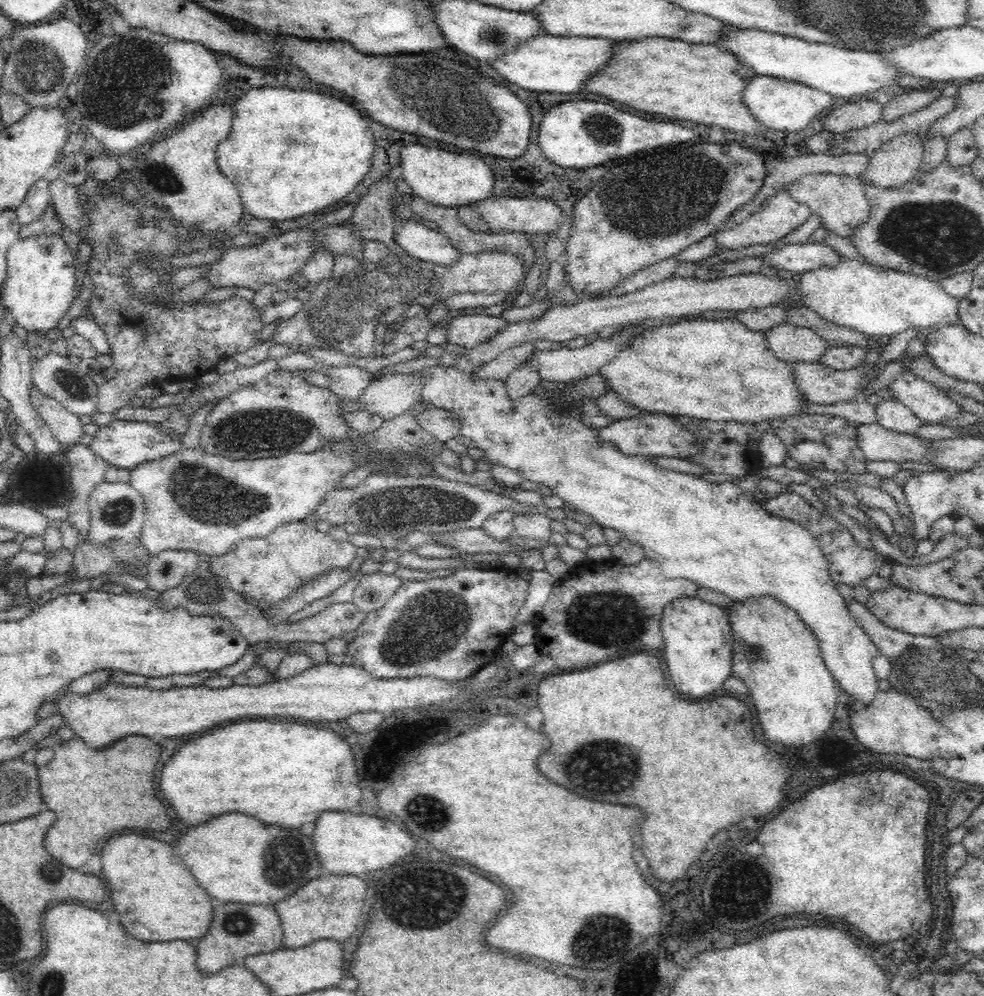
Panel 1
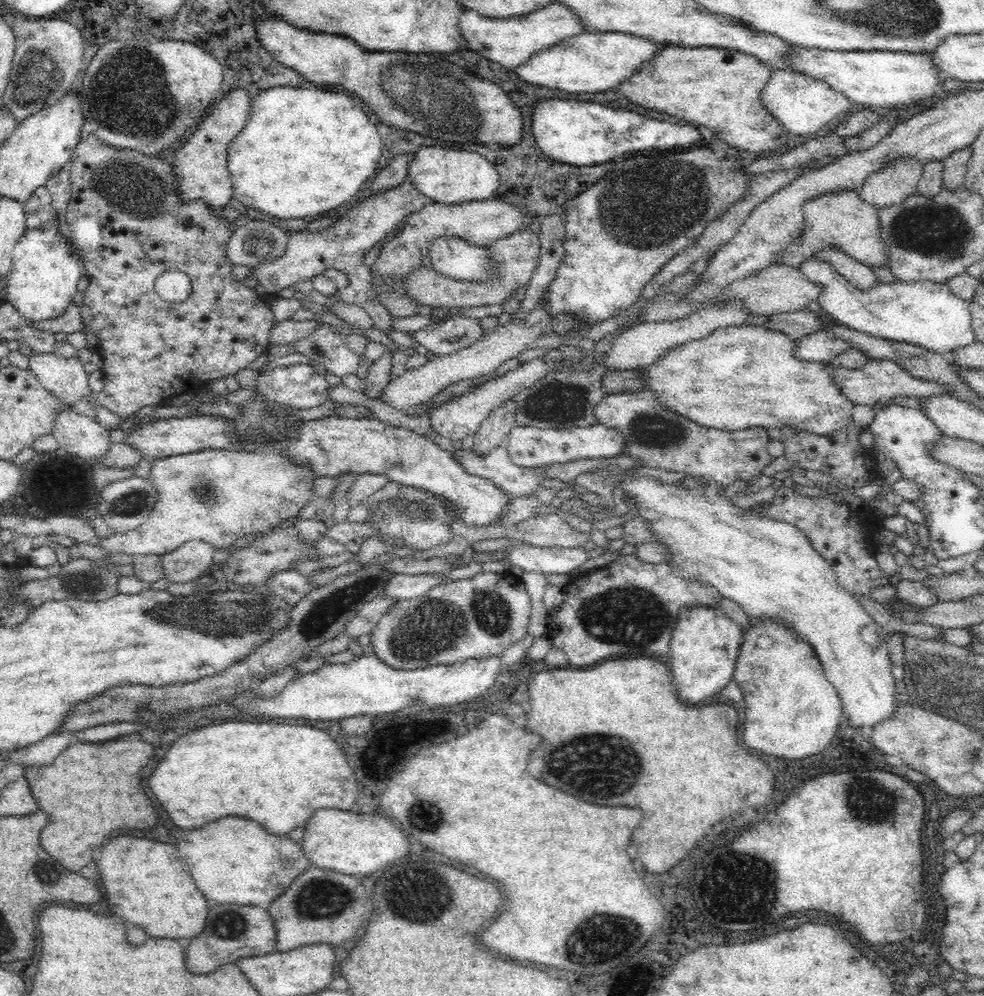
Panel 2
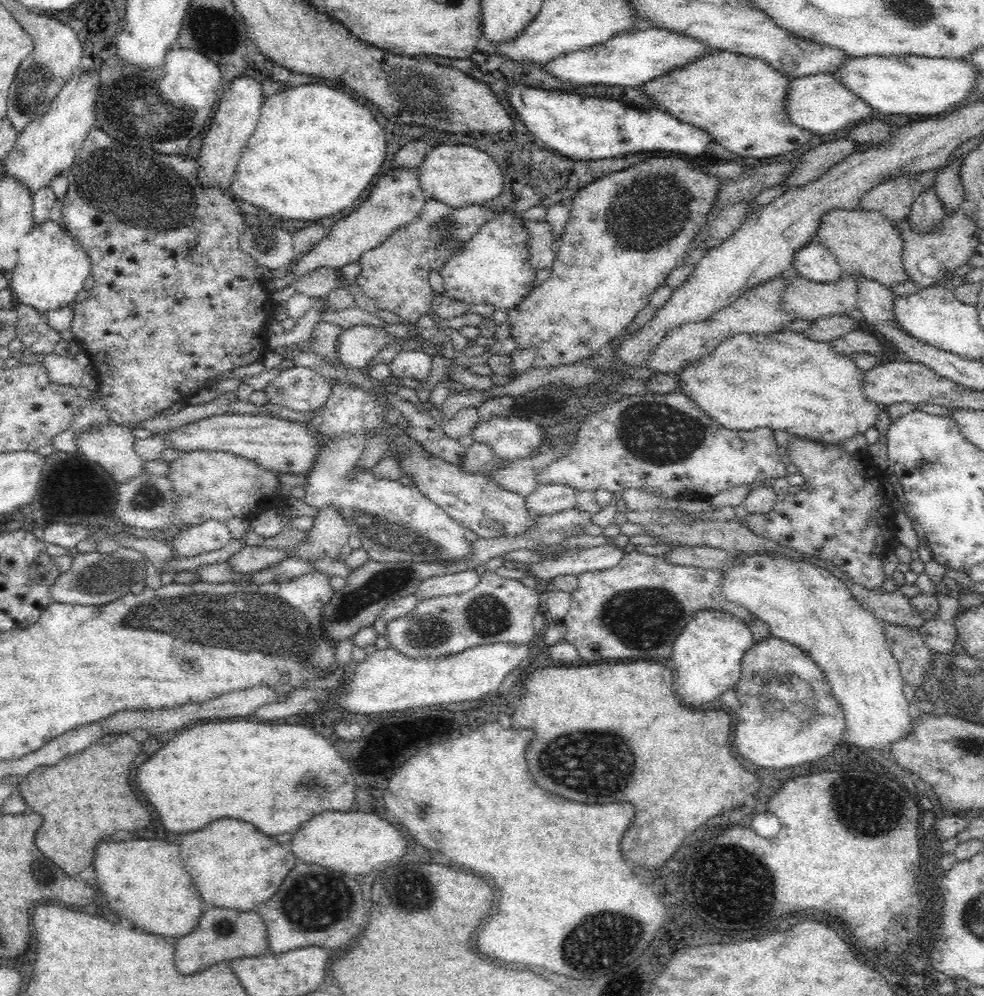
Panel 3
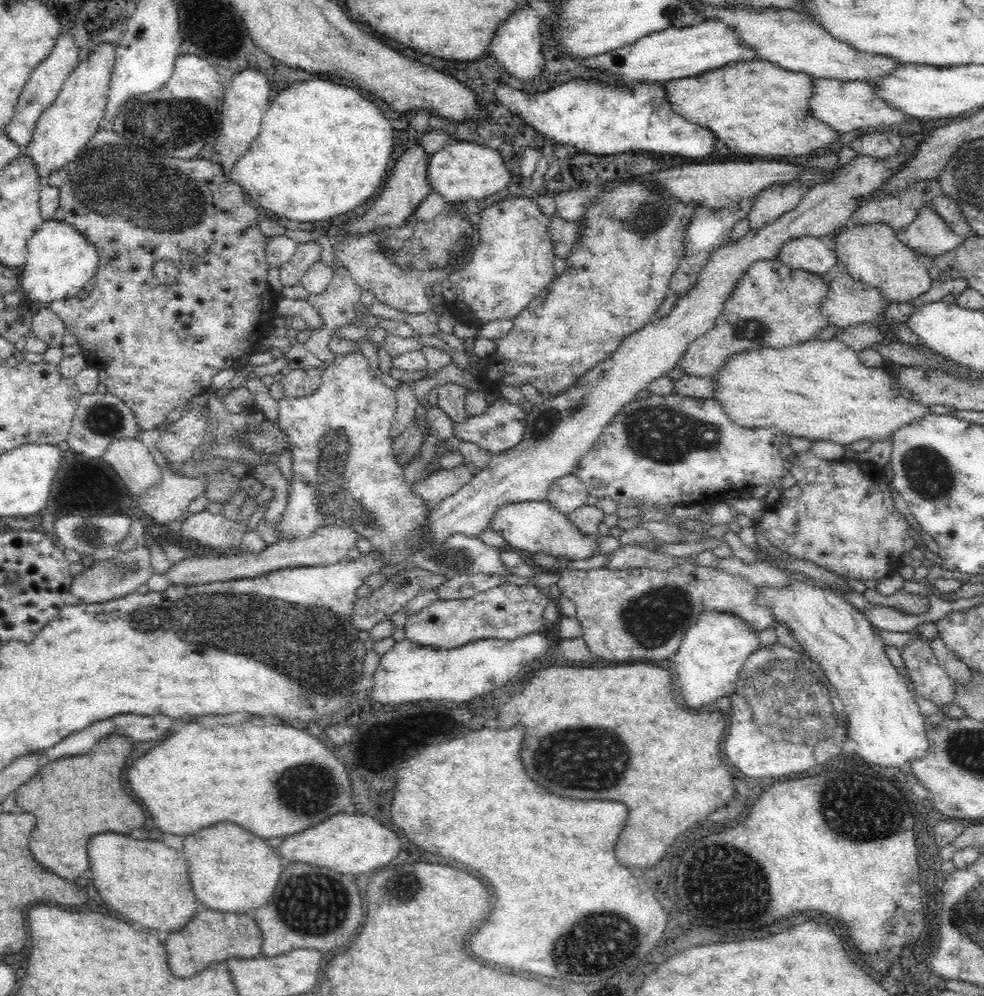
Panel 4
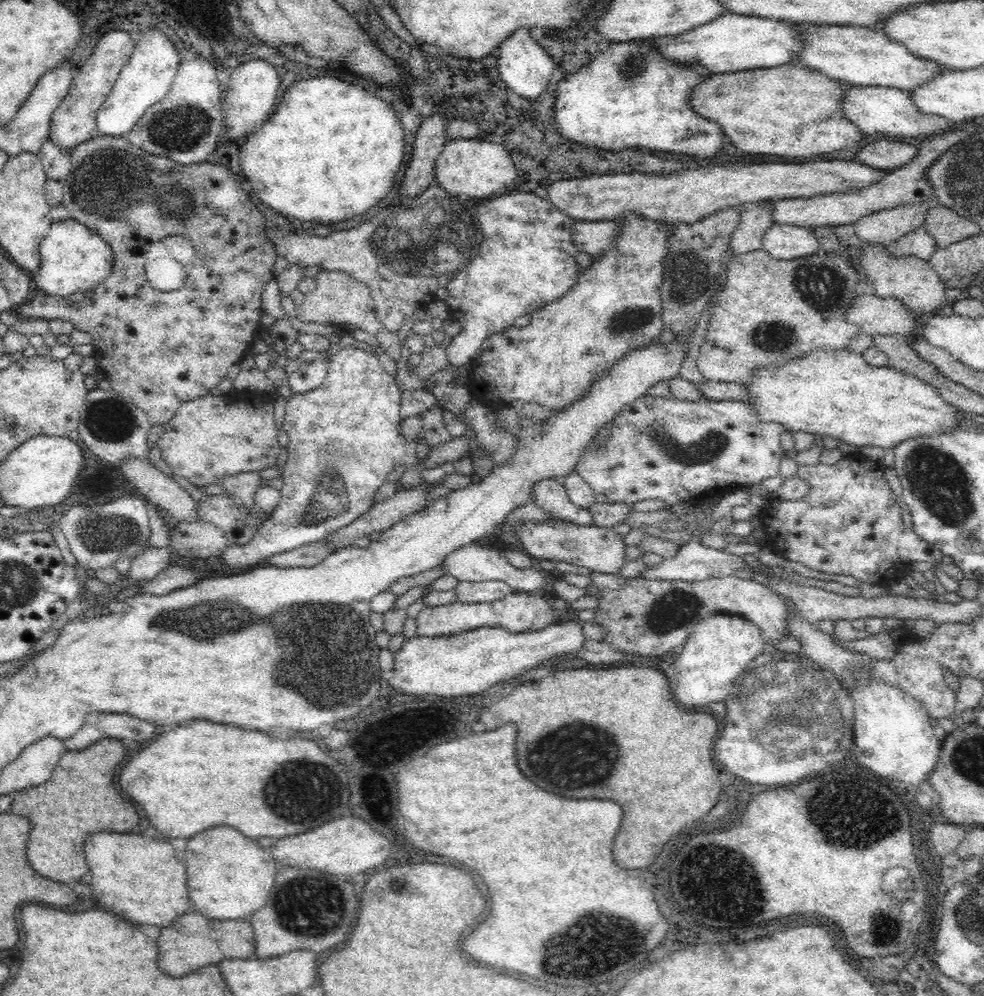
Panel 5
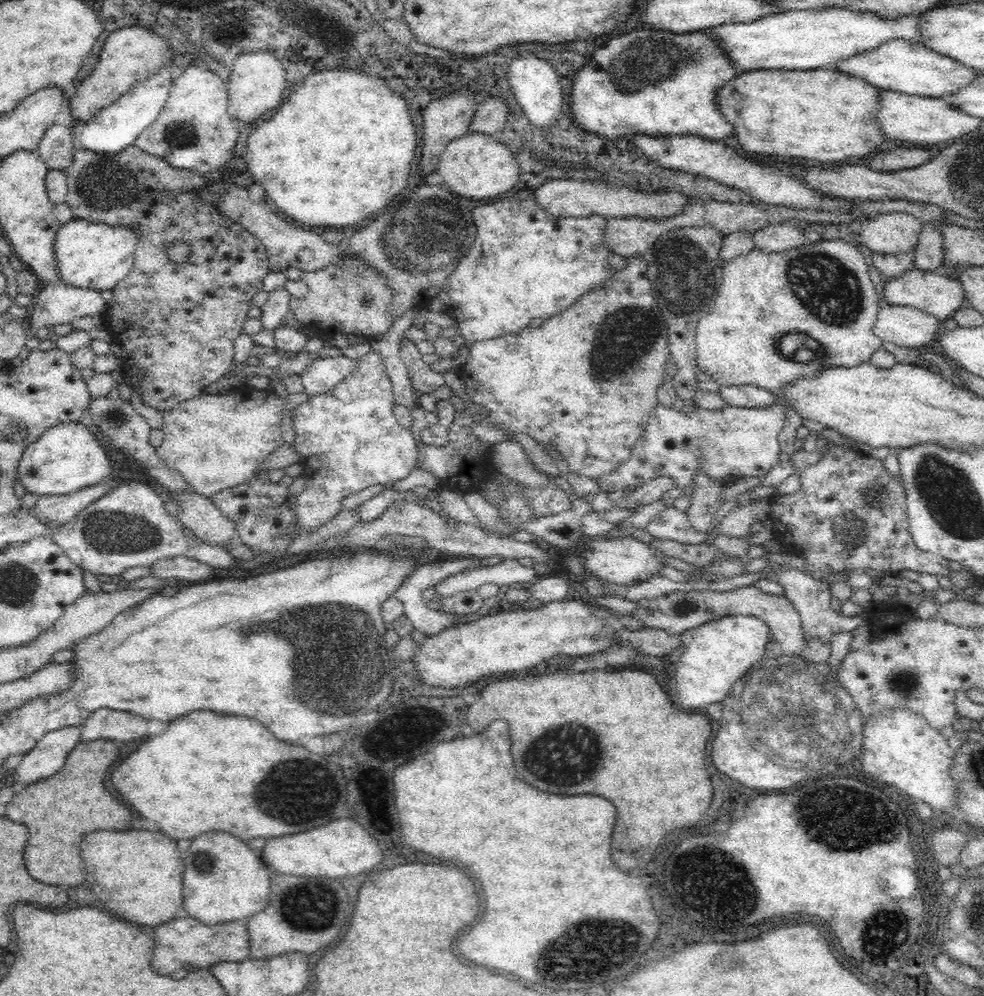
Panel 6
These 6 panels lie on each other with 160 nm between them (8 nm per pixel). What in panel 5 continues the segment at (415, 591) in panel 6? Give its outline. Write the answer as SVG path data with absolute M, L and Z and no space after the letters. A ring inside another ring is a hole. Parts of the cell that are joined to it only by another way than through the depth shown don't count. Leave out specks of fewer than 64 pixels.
M512 592L503 599L492 602L463 603L456 601L450 604L425 607L420 610L416 618L417 635L425 637L442 636L442 634L458 634L480 628L480 626L496 626L501 624L512 632L523 632L526 630L540 630L550 626L557 613L546 603L540 595Z

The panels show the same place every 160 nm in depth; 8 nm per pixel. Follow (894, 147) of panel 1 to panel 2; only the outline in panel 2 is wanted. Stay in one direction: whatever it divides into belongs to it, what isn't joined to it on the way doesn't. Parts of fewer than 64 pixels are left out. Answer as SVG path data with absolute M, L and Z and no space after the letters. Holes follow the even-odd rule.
M896 159L896 162L866 179L858 192L859 198L877 210L888 206L902 206L917 192L922 176L923 165L916 159Z

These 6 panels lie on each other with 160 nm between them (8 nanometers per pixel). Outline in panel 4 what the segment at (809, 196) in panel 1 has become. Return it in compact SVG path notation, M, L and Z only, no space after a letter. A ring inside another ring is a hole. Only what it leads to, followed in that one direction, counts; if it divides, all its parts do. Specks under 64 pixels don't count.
M886 224L848 225L842 228L842 232L838 236L835 236L831 247L843 270L850 273L854 280L878 289L889 303L912 303L916 298L920 298L922 294L928 292L931 287L933 280L929 270L922 264L922 256L900 242L896 231Z

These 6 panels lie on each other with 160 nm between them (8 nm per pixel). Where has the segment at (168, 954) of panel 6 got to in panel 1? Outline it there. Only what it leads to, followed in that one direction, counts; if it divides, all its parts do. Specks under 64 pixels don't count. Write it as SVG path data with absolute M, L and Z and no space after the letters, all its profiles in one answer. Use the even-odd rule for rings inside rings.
M222 904L214 908L214 918L208 934L198 942L198 970L214 974L226 966L242 961L250 955L272 952L282 947L283 930L274 906L260 904Z

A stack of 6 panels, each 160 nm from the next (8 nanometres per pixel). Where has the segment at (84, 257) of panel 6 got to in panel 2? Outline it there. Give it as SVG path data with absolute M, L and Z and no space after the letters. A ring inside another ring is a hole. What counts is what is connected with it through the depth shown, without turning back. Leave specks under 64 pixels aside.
M56 222L27 229L12 250L12 270L6 276L6 300L28 321L56 318L67 310L76 294L78 280L83 276L79 254L71 242L61 236Z

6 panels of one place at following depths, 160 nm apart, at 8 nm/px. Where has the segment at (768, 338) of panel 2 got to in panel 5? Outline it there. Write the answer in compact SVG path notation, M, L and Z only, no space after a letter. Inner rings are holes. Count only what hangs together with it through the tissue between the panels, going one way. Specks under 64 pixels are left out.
M848 349L815 350L791 360L786 366L760 369L744 385L749 392L749 402L755 406L756 414L762 422L779 422L786 431L801 430L821 436L829 443L842 440L862 449L882 447L893 450L904 439L945 435L968 421L962 410L948 404L934 386L921 378L891 366L872 366L860 353Z

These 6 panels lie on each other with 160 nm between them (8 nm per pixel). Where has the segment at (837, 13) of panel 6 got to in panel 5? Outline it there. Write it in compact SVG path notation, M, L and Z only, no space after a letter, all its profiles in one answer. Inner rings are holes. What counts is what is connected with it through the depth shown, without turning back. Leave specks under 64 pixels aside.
M736 13L721 14L702 26L671 37L654 37L659 51L680 64L701 64L716 74L796 64L805 36L799 34L796 22Z

